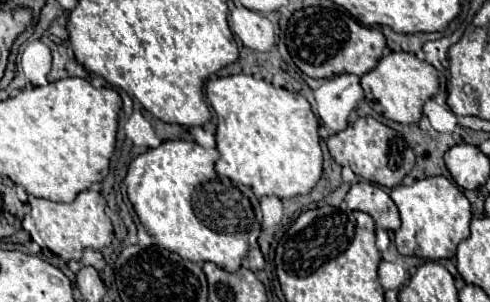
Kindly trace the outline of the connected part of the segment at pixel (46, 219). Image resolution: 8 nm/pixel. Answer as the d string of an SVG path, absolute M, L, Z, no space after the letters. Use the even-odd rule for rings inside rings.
M83 191L77 195L73 203L53 203L47 199L29 197L30 213L23 218L22 228L27 231L32 240L41 248L51 249L65 261L81 259L83 249L103 249L111 243L113 225L111 219L105 215L105 199L101 193Z

